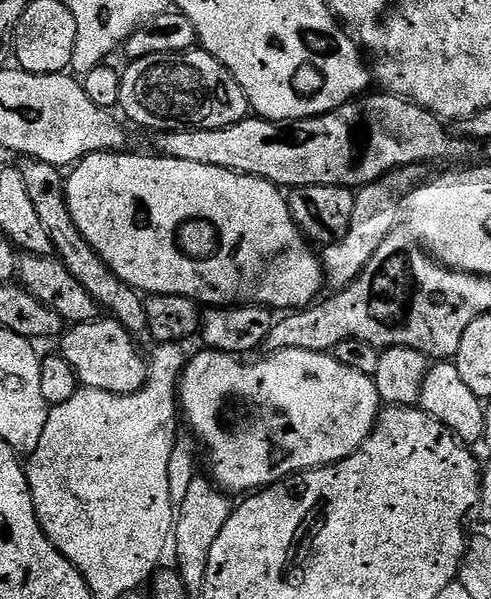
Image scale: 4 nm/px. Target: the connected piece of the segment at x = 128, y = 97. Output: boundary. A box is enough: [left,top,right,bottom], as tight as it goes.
[118,47,251,131]

